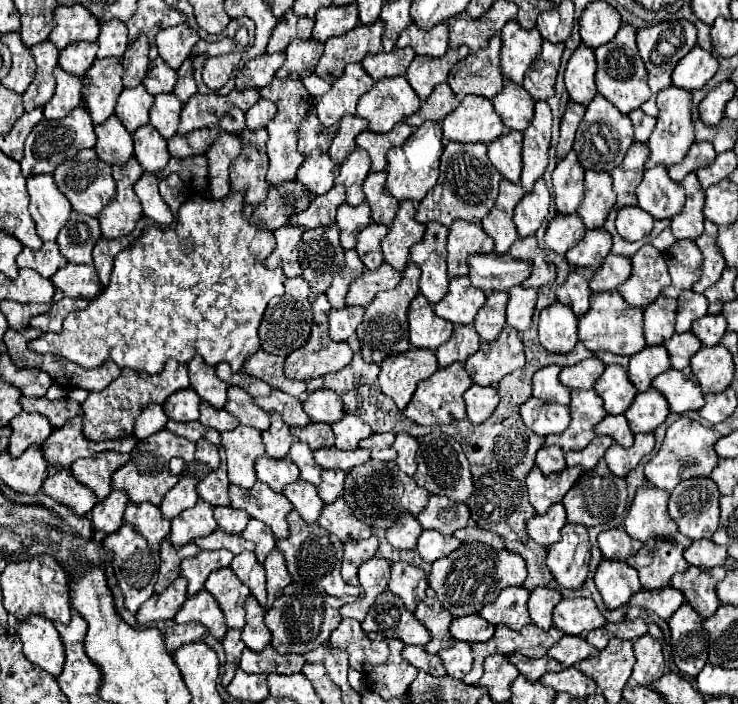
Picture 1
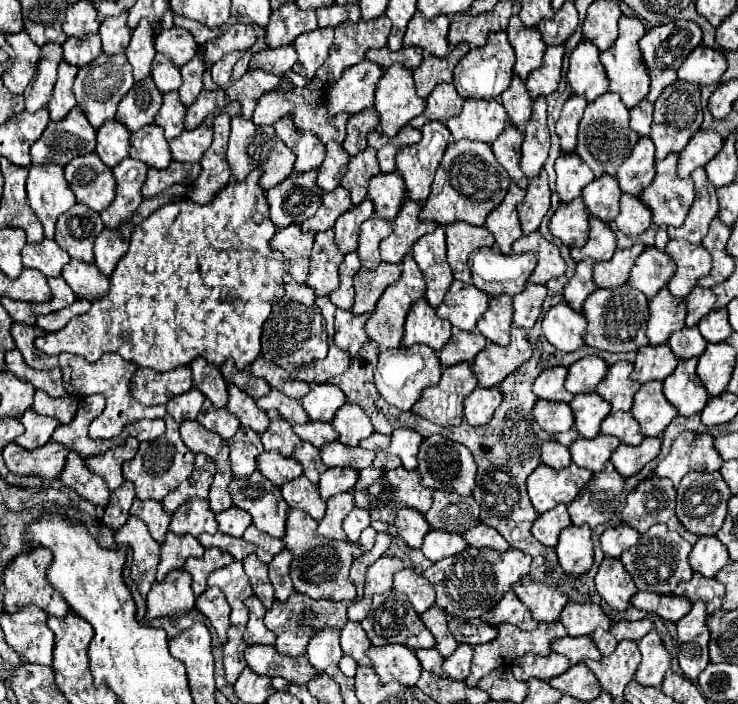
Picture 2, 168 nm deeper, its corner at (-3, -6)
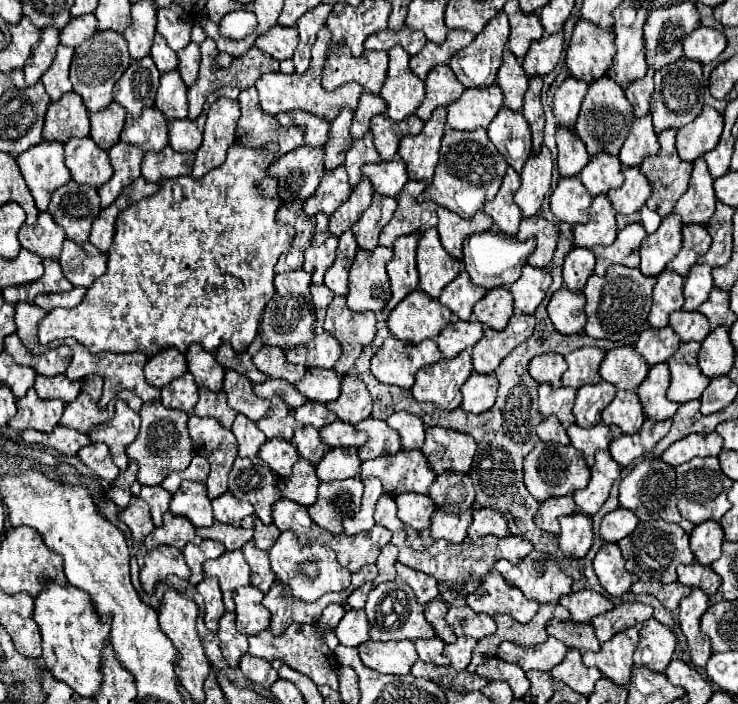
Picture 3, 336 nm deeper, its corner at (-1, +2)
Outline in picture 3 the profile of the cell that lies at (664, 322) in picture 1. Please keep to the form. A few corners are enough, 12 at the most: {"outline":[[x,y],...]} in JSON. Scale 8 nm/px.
{"outline":[[661,272],[649,324],[663,328],[683,306],[683,278]]}

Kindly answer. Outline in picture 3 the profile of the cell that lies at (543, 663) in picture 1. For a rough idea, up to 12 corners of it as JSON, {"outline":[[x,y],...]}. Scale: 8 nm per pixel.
{"outline":[[549,636],[533,648],[501,642],[495,656],[527,670],[551,670],[567,646]]}

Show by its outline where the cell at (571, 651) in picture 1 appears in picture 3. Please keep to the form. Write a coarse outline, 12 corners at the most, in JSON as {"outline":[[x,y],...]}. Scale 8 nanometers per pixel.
{"outline":[[549,620],[547,634],[581,652],[601,648],[589,622]]}

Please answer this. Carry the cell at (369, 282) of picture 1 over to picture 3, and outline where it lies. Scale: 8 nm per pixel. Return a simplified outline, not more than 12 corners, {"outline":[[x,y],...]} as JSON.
{"outline":[[385,246],[357,250],[347,306],[381,312],[391,296]]}

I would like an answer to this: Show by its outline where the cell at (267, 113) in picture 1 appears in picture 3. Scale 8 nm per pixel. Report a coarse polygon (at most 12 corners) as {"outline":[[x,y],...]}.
{"outline":[[329,28],[317,32],[309,70],[257,80],[267,114],[305,110],[333,120],[363,88],[321,86]]}

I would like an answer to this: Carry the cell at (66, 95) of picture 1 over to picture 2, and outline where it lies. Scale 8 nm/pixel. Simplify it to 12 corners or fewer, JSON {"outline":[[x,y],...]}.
{"outline":[[59,64],[59,78],[47,106],[53,122],[77,106],[71,90],[75,66]]}

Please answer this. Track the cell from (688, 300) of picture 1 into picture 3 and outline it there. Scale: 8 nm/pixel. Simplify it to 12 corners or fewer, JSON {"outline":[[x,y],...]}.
{"outline":[[693,264],[685,278],[685,310],[697,310],[713,288],[711,268]]}

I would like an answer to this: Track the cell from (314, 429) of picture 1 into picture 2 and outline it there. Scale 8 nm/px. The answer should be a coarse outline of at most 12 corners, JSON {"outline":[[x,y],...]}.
{"outline":[[321,422],[293,426],[301,440],[315,448],[337,440],[333,426]]}

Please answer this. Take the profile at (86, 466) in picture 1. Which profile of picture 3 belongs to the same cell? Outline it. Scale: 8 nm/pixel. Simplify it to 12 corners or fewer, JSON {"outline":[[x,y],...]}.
{"outline":[[117,400],[115,418],[89,438],[107,444],[119,470],[129,464],[125,448],[139,432],[139,414]]}

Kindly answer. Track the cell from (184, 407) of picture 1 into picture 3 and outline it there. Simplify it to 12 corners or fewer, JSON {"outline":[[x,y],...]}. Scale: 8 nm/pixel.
{"outline":[[187,372],[161,388],[165,408],[191,412],[197,384]]}

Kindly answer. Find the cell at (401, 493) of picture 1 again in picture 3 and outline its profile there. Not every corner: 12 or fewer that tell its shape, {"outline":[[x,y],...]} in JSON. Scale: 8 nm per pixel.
{"outline":[[421,450],[365,460],[389,496],[427,494],[435,472]]}

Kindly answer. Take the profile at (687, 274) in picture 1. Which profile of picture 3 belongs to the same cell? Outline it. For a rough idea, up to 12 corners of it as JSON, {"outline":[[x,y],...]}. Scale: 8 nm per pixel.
{"outline":[[701,224],[685,226],[681,252],[667,268],[687,276],[709,250],[711,236]]}

